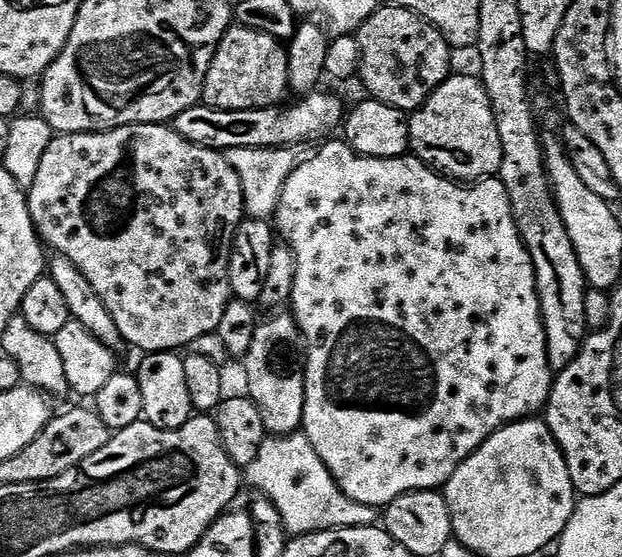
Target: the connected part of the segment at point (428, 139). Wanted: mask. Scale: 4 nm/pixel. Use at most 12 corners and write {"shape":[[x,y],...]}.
{"shape":[[452,75],[410,114],[410,152],[463,183],[496,176],[482,80]]}

